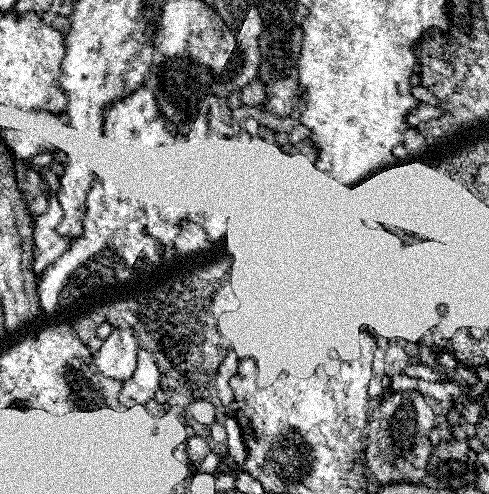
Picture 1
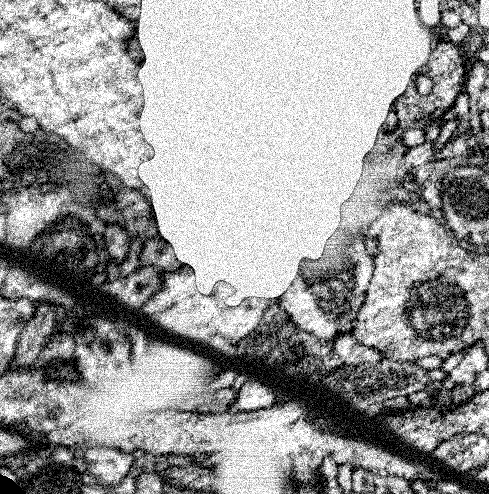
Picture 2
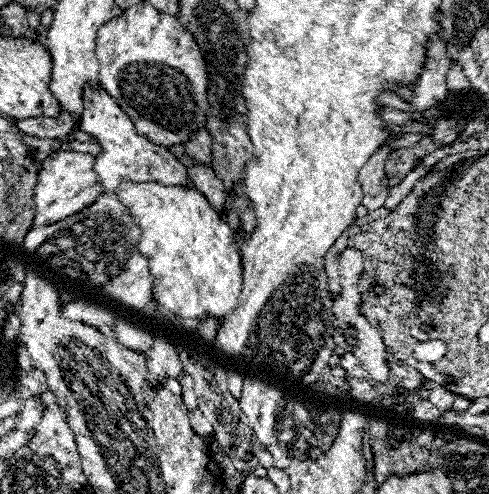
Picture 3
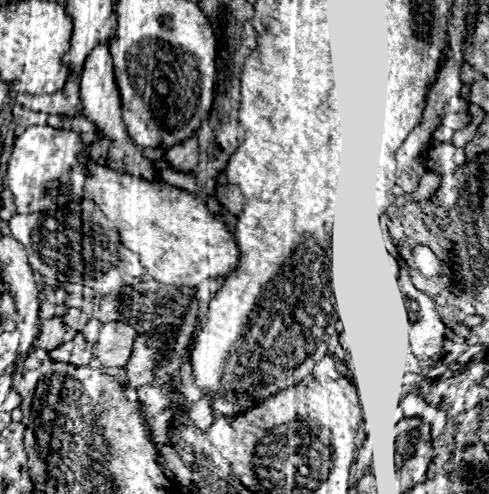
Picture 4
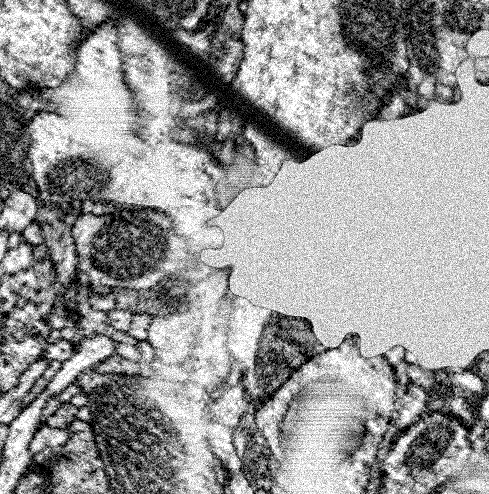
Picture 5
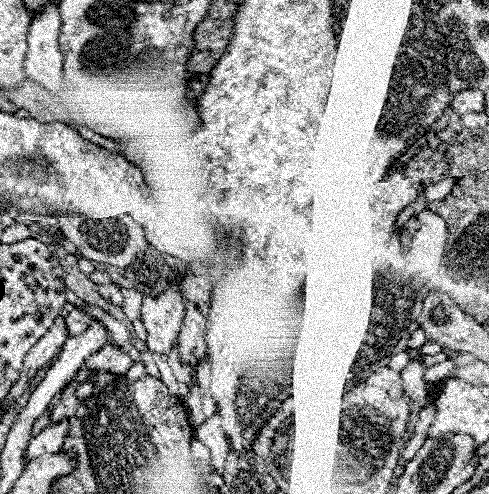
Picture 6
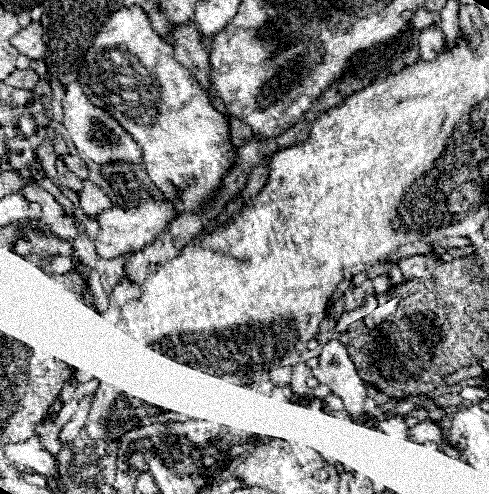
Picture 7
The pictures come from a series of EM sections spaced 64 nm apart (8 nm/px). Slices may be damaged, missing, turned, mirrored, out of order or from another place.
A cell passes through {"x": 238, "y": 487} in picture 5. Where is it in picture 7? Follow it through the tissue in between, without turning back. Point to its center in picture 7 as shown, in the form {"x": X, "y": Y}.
{"x": 30, "y": 454}

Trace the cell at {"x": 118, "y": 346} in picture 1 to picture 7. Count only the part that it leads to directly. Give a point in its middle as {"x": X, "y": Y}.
{"x": 124, "y": 232}

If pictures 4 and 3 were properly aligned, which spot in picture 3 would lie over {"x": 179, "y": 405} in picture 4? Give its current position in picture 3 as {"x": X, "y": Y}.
{"x": 212, "y": 384}

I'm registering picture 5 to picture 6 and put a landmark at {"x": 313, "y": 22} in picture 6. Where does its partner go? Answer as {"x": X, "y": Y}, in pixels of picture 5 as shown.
{"x": 310, "y": 27}

